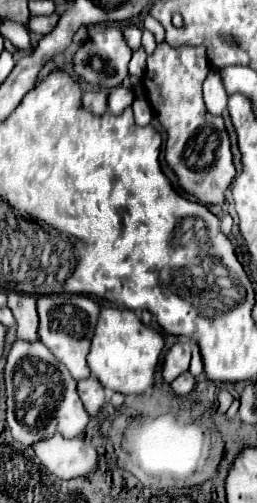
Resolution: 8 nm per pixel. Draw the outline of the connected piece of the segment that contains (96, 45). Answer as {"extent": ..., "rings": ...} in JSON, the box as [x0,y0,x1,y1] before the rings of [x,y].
{"extent":[73,25,131,89],"rings":[[[117,25],[107,27],[105,31],[97,31],[95,35],[91,35],[73,55],[73,73],[75,77],[91,83],[91,85],[99,85],[101,89],[113,89],[119,87],[125,77],[127,77],[127,63],[131,59],[131,49],[125,45],[121,29]]]}

